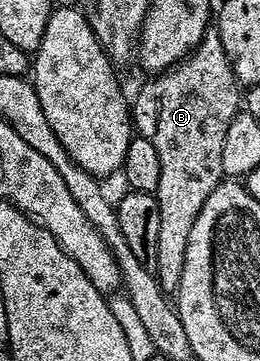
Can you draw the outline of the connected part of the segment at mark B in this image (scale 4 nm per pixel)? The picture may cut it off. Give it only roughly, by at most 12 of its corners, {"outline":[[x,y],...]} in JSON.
{"outline":[[217,31],[132,97],[160,155],[153,272],[184,275],[244,93]]}

